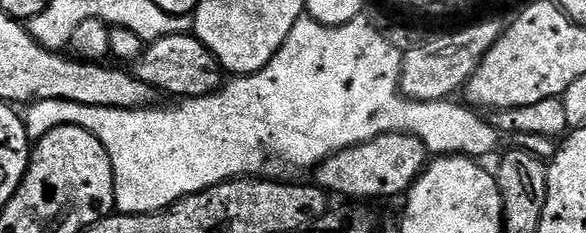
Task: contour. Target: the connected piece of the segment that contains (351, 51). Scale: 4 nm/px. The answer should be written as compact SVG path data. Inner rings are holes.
M301 17L290 29L290 37L274 53L274 57L268 62L261 71L254 72L253 75L233 78L225 82L219 91L212 95L203 95L197 99L184 99L177 107L168 107L165 111L161 109L145 109L143 111L127 111L126 109L110 109L109 107L91 107L90 105L72 105L67 108L68 116L60 115L64 105L61 101L33 103L27 108L28 115L23 116L24 128L29 140L35 141L46 137L55 127L81 127L86 129L106 149L110 161L114 164L116 172L116 182L114 184L114 207L120 213L143 213L149 215L155 211L164 211L167 207L172 207L179 199L185 199L187 195L197 195L203 191L208 191L211 187L219 183L226 183L229 179L242 179L245 177L260 177L271 163L285 163L288 167L309 167L315 169L324 163L332 155L337 155L339 151L347 151L350 147L359 147L360 144L374 141L376 137L384 135L409 135L419 139L420 145L425 147L428 152L436 157L467 157L477 161L483 160L483 155L488 155L492 147L496 147L502 140L501 132L497 131L489 122L480 121L475 110L467 106L459 107L456 101L439 99L433 103L418 103L411 99L404 98L400 94L400 65L402 62L401 52L397 51L394 45L390 45L387 34L383 30L379 31L376 27L371 27L364 20L364 17L351 19L346 25L341 27L326 27L317 23L311 17Z

